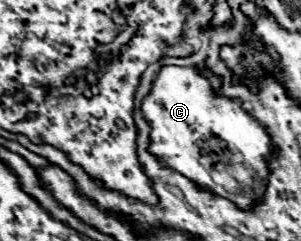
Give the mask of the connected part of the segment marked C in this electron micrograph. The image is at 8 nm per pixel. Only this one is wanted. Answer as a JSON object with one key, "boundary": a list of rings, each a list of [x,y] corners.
{"boundary":[[[161,66],[159,74],[153,80],[151,92],[141,102],[141,114],[151,126],[147,150],[153,156],[159,156],[159,160],[163,160],[167,168],[187,176],[199,188],[211,188],[211,192],[231,200],[237,208],[251,210],[255,206],[253,198],[243,194],[233,196],[221,184],[213,182],[211,172],[199,162],[199,136],[219,136],[225,140],[227,150],[237,150],[245,158],[261,158],[263,176],[271,174],[269,162],[277,148],[273,146],[263,124],[251,118],[251,114],[243,108],[243,102],[239,98],[227,98],[225,94],[221,94],[221,86],[221,76],[205,76],[203,68],[199,66]]]}

